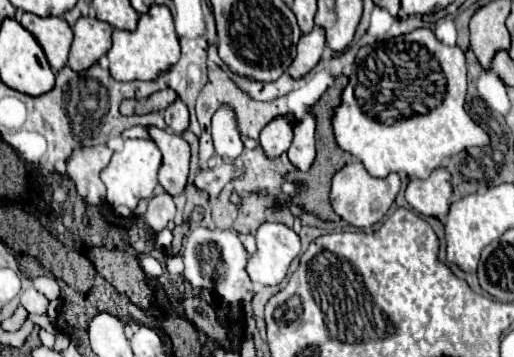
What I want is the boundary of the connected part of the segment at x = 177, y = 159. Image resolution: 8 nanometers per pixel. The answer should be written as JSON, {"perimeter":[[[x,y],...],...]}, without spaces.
{"perimeter":[[[146,127],[150,139],[162,151],[162,167],[158,171],[160,185],[170,195],[182,193],[186,177],[188,177],[188,163],[190,163],[190,145],[176,133],[168,133],[158,127]]]}

